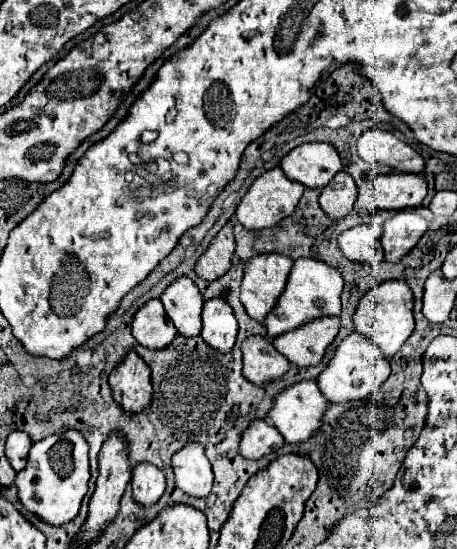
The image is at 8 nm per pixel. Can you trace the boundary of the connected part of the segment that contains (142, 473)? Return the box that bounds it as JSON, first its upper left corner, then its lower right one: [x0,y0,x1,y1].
[131,464,165,506]

